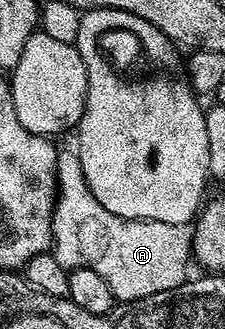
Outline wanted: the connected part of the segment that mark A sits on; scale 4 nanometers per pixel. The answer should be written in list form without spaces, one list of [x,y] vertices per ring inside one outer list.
[[[79,152],[56,154],[56,204],[52,207],[52,256],[69,271],[89,269],[106,279],[106,287],[110,287],[113,298],[117,302],[137,301],[150,295],[158,295],[158,291],[170,291],[183,285],[188,273],[188,261],[193,260],[192,230],[189,223],[158,223],[157,221],[127,221],[114,211],[106,211],[98,199],[90,191],[86,179],[82,175],[82,163]]]

